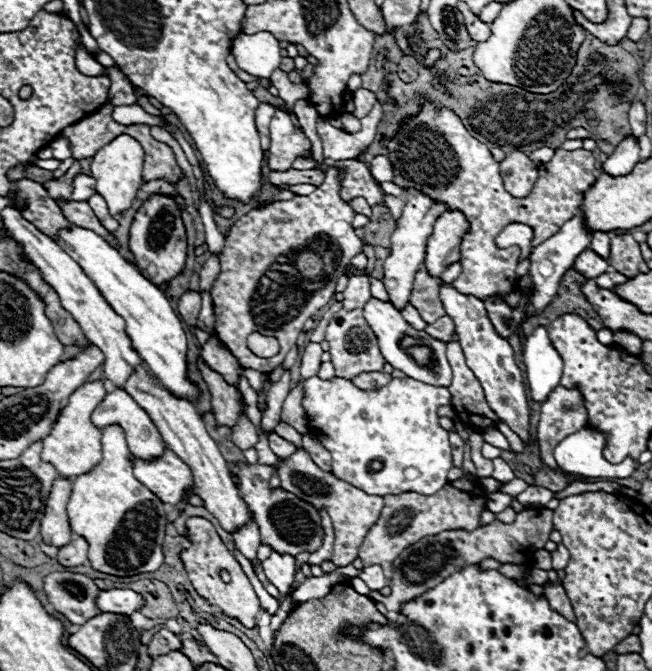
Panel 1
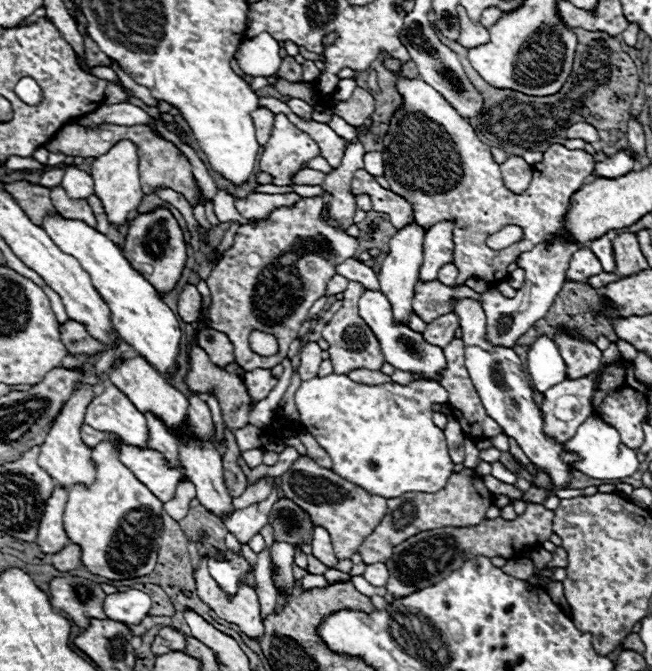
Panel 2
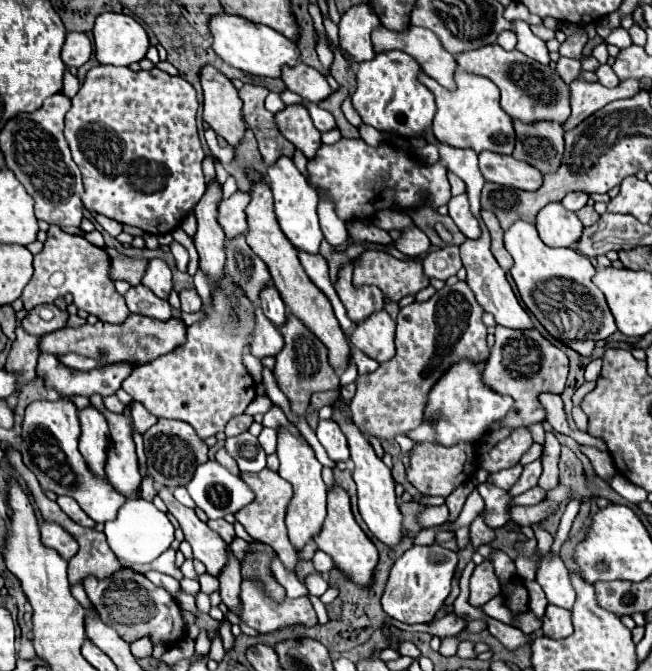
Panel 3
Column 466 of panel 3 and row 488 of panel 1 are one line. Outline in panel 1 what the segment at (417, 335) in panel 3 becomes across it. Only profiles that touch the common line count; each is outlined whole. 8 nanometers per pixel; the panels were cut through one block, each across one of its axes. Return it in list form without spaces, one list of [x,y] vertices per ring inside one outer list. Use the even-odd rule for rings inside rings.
[[[298,448],[294,454],[290,454],[288,458],[278,458],[278,472],[280,472],[280,482],[282,482],[282,488],[296,494],[298,498],[314,504],[316,508],[320,506],[326,506],[328,508],[328,514],[332,518],[332,526],[334,526],[334,552],[332,552],[332,562],[336,566],[348,566],[356,560],[356,554],[358,554],[358,548],[362,546],[370,526],[378,520],[380,516],[380,510],[384,506],[382,498],[380,496],[372,496],[372,494],[366,494],[364,490],[344,482],[344,480],[338,480],[332,472],[324,472],[320,470],[310,454],[304,450],[304,448]]]

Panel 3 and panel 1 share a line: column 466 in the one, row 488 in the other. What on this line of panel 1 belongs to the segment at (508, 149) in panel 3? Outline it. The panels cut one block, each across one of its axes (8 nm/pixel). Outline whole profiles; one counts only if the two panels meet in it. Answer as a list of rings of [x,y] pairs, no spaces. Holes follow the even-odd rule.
[[[112,424],[102,434],[102,460],[86,476],[78,476],[68,500],[68,518],[74,534],[88,540],[88,560],[94,570],[114,576],[134,576],[156,572],[162,562],[162,542],[166,530],[164,504],[134,476],[132,454],[124,430]]]

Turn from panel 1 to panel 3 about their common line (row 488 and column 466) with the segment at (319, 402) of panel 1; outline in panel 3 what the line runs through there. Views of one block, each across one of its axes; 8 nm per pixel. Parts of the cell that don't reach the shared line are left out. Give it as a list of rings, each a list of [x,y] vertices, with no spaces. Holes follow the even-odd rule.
[[[458,362],[454,364],[432,388],[428,396],[428,406],[424,416],[438,416],[438,422],[422,422],[416,430],[410,432],[412,440],[438,440],[444,446],[452,446],[458,440],[476,440],[484,432],[492,428],[494,422],[498,422],[510,408],[512,408],[512,398],[500,396],[492,392],[484,382],[480,380],[480,374],[484,370],[482,364],[472,364],[472,362]]]

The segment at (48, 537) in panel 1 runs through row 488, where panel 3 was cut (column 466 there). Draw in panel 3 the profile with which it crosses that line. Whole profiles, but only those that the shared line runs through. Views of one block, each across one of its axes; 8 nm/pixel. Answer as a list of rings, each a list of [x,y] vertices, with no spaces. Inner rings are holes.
[[[490,44],[484,48],[468,50],[456,56],[458,68],[480,74],[490,78],[498,90],[500,90],[500,106],[506,114],[512,118],[518,118],[522,122],[536,122],[536,120],[554,120],[554,122],[566,122],[570,114],[570,90],[566,82],[552,72],[550,66],[540,66],[532,58],[524,56],[522,52],[506,52],[498,44]]]

